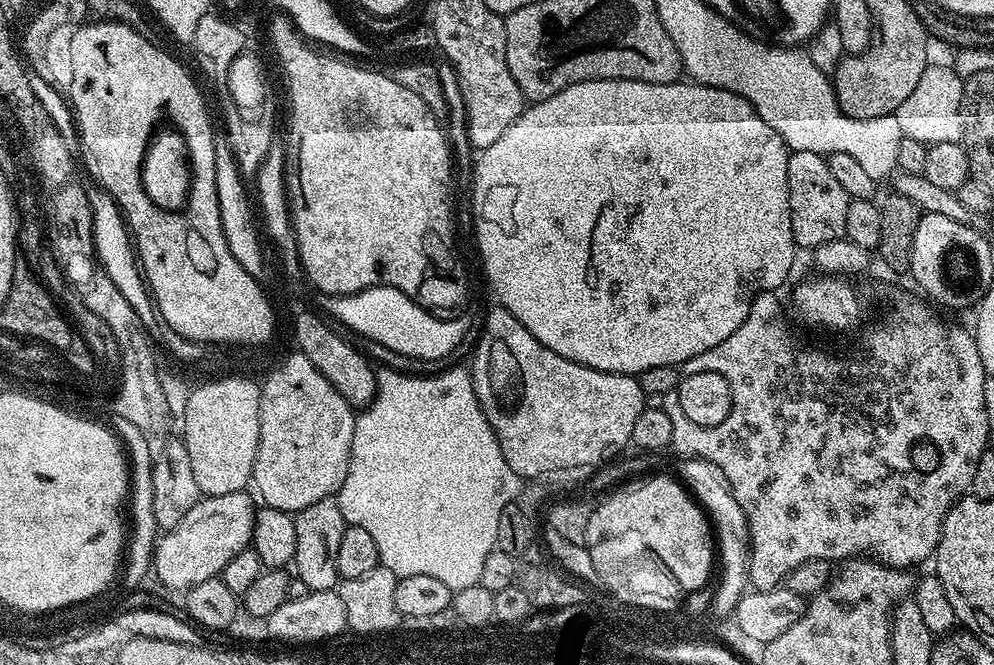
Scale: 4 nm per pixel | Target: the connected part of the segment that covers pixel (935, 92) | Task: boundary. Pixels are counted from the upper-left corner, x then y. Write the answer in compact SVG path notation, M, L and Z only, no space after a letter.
M934 62L925 67L914 93L910 94L906 102L894 113L905 137L925 146L959 143L964 135L963 81L963 77L959 77L948 66Z

